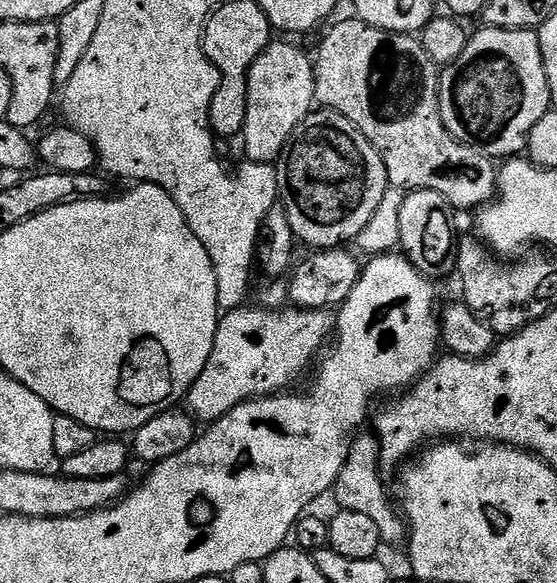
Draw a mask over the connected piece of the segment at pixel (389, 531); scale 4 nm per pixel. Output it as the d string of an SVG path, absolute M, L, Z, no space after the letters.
M372 432L363 434L353 437L347 460L343 464L342 472L339 473L339 480L333 486L332 496L335 496L337 507L340 510L361 513L370 520L374 520L380 539L385 545L398 543L401 545L406 538L407 523L395 508L393 501L391 504L380 478L382 467L380 465L379 439Z

